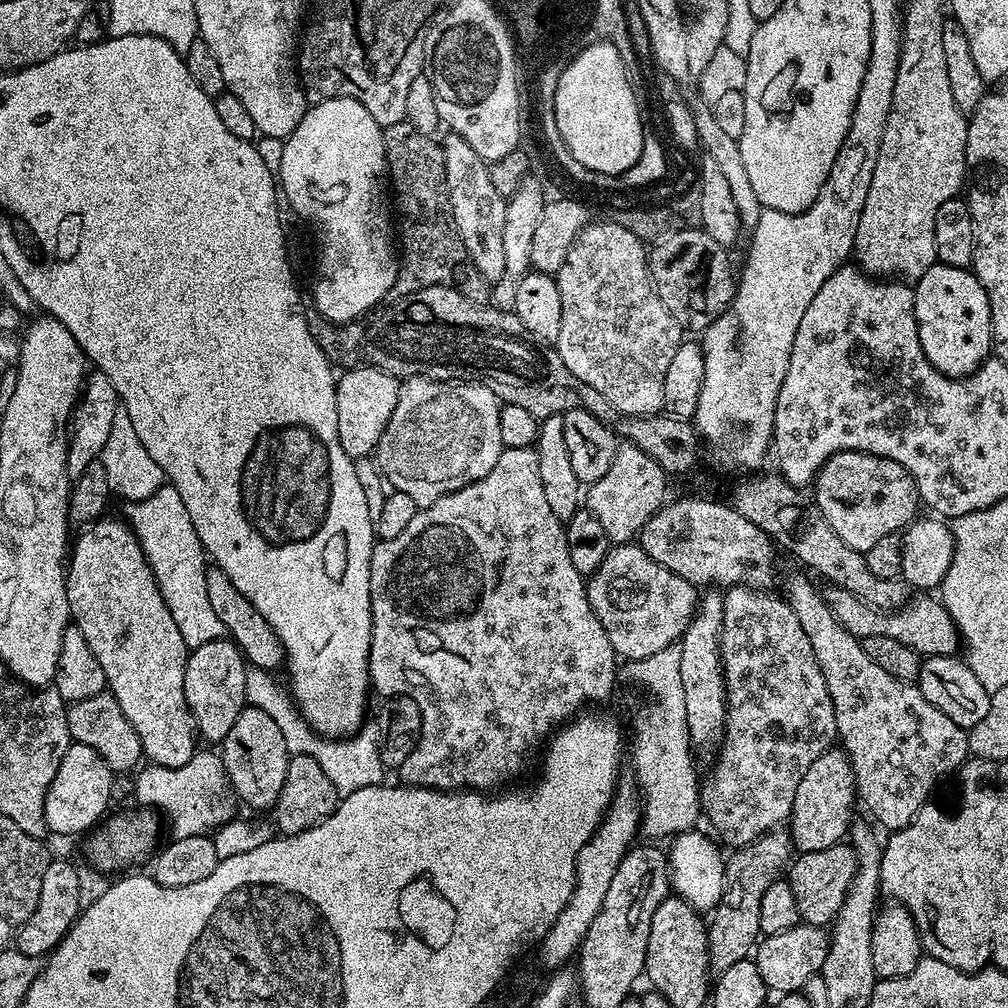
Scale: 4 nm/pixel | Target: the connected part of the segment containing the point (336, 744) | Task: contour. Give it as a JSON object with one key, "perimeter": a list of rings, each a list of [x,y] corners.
{"perimeter":[[[247,667],[244,698],[251,707],[270,714],[270,719],[277,724],[278,731],[282,734],[291,757],[313,757],[322,766],[326,778],[333,783],[334,790],[338,791],[341,799],[357,793],[358,790],[379,787],[385,781],[383,778],[386,775],[386,769],[381,758],[381,731],[378,730],[374,720],[365,721],[361,725],[360,731],[349,737],[323,737],[313,731],[310,724],[306,723],[304,716],[296,707],[289,689],[284,686],[279,688],[273,676],[275,675],[267,669]]]}

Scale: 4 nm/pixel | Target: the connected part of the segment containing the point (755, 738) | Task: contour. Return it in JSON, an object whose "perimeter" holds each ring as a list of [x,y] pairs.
{"perimeter":[[[733,586],[723,593],[724,613],[722,614],[722,634],[720,635],[720,659],[724,666],[724,698],[728,702],[728,716],[724,719],[722,743],[719,745],[720,757],[708,776],[708,781],[703,781],[700,788],[700,806],[703,815],[732,843],[732,846],[743,846],[754,842],[767,832],[779,829],[780,824],[789,819],[794,806],[794,794],[798,791],[798,782],[802,782],[802,774],[810,770],[810,765],[817,758],[822,758],[824,752],[829,751],[837,743],[836,719],[834,706],[830,702],[830,690],[826,690],[826,678],[822,678],[822,670],[818,666],[818,658],[814,658],[814,649],[802,631],[802,622],[794,618],[794,610],[779,595],[768,596],[767,591],[743,586]]]}

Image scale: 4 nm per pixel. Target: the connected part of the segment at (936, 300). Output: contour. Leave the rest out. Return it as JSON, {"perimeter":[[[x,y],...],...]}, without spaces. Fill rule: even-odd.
{"perimeter":[[[935,263],[922,274],[922,278],[915,281],[916,293],[916,325],[918,326],[918,338],[922,350],[929,362],[941,372],[943,376],[971,376],[977,372],[989,359],[992,352],[992,315],[990,314],[990,302],[982,282],[968,268],[955,268],[949,264]]]}

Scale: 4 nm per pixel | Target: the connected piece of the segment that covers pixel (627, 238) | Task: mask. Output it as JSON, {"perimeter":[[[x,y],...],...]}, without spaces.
{"perimeter":[[[589,222],[577,234],[562,266],[554,275],[558,294],[562,298],[562,330],[558,333],[558,342],[554,347],[562,358],[562,362],[570,369],[570,374],[574,374],[574,378],[578,378],[586,386],[594,386],[594,390],[598,390],[598,394],[602,394],[602,398],[606,398],[606,402],[610,402],[610,406],[614,406],[622,416],[657,415],[664,406],[664,383],[668,377],[674,352],[678,350],[682,341],[682,335],[680,335],[682,326],[674,318],[674,314],[670,314],[670,310],[666,310],[662,298],[657,294],[655,286],[652,285],[652,275],[648,273],[648,252],[644,241],[639,240],[633,232],[615,222],[609,222],[609,224]]]}

